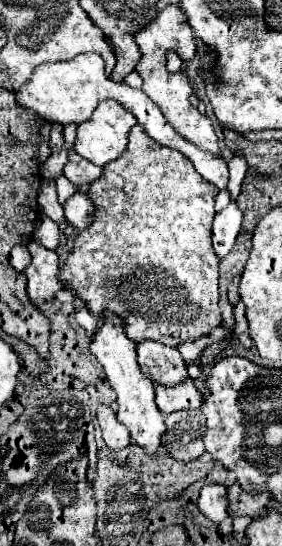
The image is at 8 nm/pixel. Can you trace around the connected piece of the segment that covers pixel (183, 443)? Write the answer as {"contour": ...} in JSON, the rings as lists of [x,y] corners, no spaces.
{"contour":[[[180,410],[166,416],[166,432],[162,436],[162,446],[166,448],[168,456],[174,460],[190,462],[204,454],[204,432],[206,432],[206,416],[202,410]]]}

